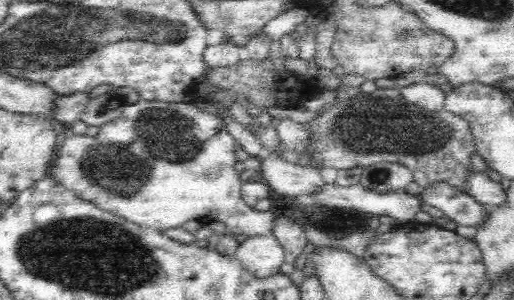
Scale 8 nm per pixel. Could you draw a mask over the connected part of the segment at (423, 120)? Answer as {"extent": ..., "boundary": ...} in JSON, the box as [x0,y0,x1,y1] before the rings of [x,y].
{"extent":[297,88,475,192],"boundary":[[[379,88],[370,94],[360,91],[351,97],[347,96],[343,101],[334,101],[323,106],[313,120],[301,124],[307,130],[307,143],[301,151],[297,151],[297,158],[303,158],[308,165],[339,170],[357,166],[364,168],[379,162],[400,163],[412,171],[414,180],[421,185],[421,189],[425,189],[429,183],[443,181],[467,192],[465,179],[469,169],[472,169],[470,159],[471,153],[475,151],[469,123],[445,109],[427,111],[409,104],[403,99],[399,89]]]}

